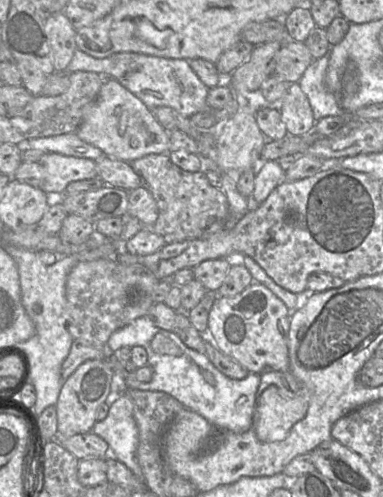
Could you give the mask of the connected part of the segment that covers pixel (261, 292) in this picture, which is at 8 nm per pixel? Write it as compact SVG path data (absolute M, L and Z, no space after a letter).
M253 283L244 291L233 297L217 297L208 317L207 334L204 340L210 339L227 357L236 361L249 373L262 374L264 371L289 371L288 331L290 310L270 289L261 283Z

